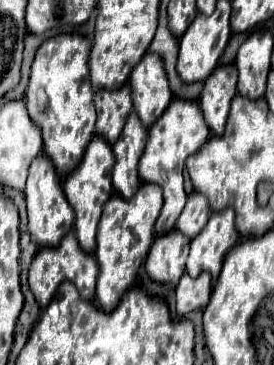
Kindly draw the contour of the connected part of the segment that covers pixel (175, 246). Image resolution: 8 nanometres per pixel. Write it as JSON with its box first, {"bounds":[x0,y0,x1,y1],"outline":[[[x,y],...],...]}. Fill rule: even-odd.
{"bounds":[144,229,190,285],"outline":[[[172,229],[172,233],[156,237],[144,263],[150,279],[176,285],[180,275],[184,273],[188,249],[190,249],[190,239],[178,229]]]}

